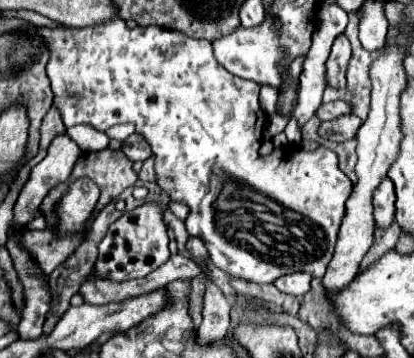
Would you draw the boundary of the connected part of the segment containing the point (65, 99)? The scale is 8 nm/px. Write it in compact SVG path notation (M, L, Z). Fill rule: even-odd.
M122 18L80 30L40 28L40 34L50 48L46 70L54 90L54 104L62 112L64 126L90 124L92 128L106 132L116 124L134 124L136 134L144 136L152 146L158 186L172 200L190 208L190 214L184 220L186 230L192 236L202 238L214 266L234 278L258 284L274 282L292 272L310 272L314 278L324 276L334 254L336 234L354 184L340 172L336 154L324 146L318 146L316 150L294 150L292 146L288 146L288 151L275 148L268 156L260 156L260 138L266 126L266 114L258 104L260 86L230 74L218 64L208 40L196 40L154 24L148 28L128 28ZM226 184L248 186L250 190L276 200L284 210L248 212L248 206L234 208L230 200L220 206L218 200Z

